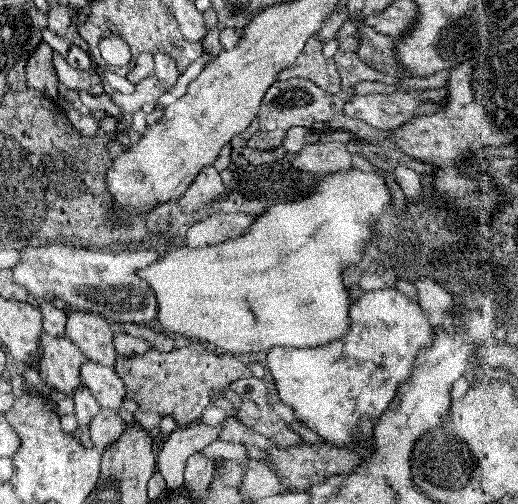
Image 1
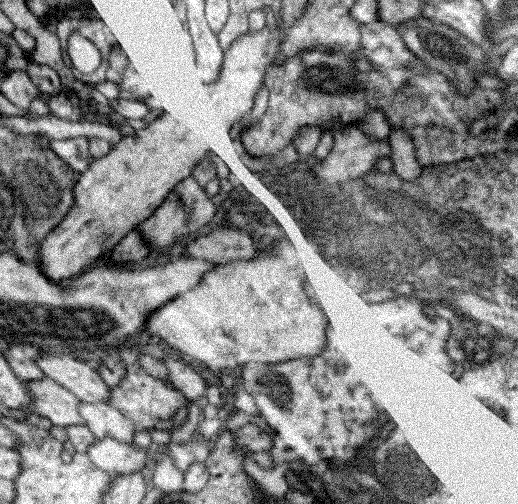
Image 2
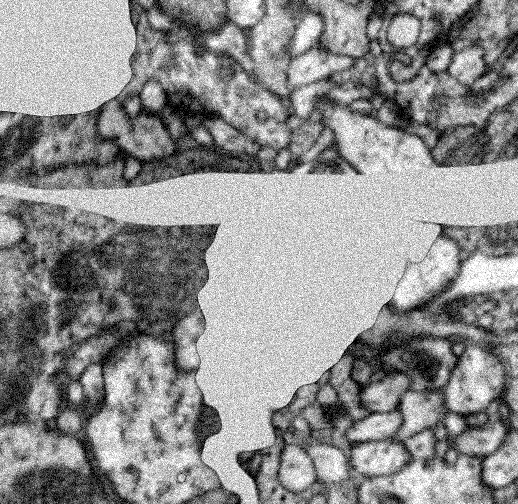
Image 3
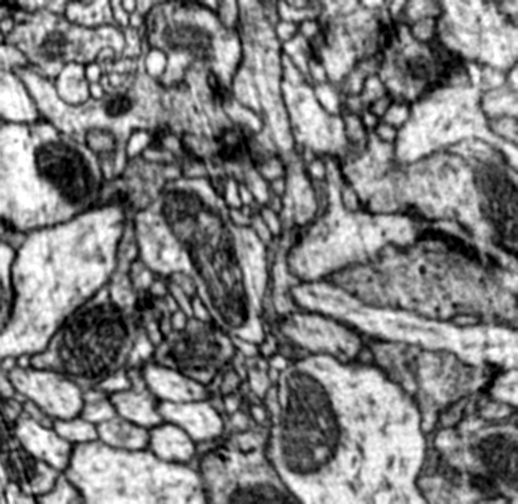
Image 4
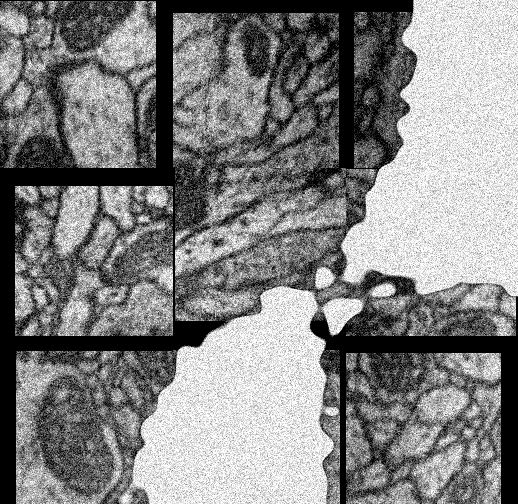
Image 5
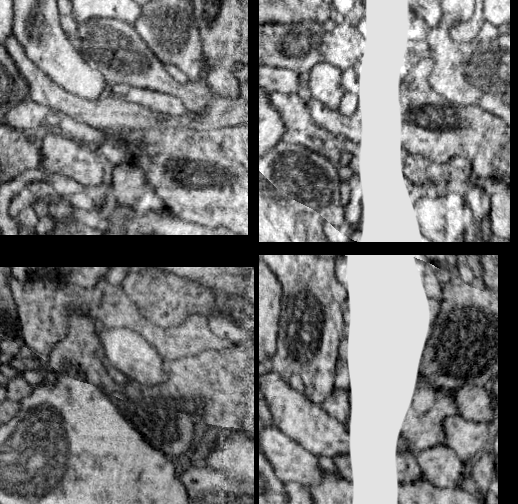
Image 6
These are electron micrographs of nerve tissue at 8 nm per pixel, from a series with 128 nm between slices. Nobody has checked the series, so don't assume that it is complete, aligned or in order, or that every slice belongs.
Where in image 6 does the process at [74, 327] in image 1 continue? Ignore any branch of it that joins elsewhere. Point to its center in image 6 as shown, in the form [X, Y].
[474, 404]

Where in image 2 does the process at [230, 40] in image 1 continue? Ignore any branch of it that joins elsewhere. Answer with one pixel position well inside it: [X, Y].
[256, 21]

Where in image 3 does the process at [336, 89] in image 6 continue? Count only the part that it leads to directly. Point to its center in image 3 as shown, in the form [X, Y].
[468, 65]

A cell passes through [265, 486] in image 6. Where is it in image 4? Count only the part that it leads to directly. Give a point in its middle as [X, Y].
[35, 478]

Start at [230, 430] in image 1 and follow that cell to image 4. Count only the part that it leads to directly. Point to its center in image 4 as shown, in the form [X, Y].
[354, 451]

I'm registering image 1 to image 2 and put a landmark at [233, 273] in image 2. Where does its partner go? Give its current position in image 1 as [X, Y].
[259, 252]

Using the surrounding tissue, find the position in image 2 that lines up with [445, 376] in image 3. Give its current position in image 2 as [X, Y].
[35, 379]

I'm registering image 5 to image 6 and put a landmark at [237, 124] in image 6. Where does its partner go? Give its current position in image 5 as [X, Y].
[214, 157]

